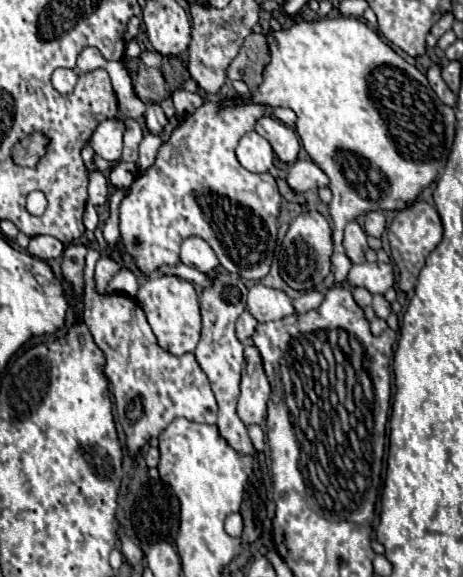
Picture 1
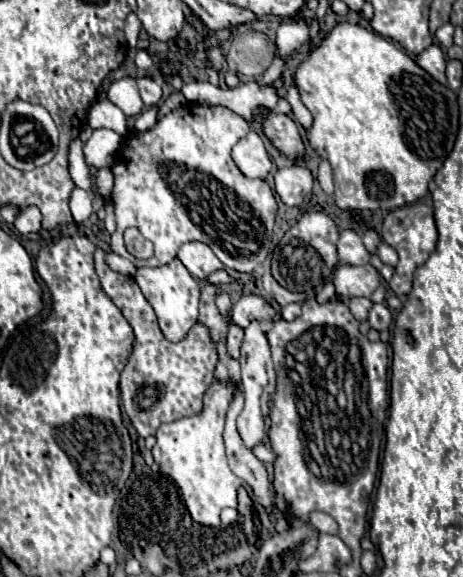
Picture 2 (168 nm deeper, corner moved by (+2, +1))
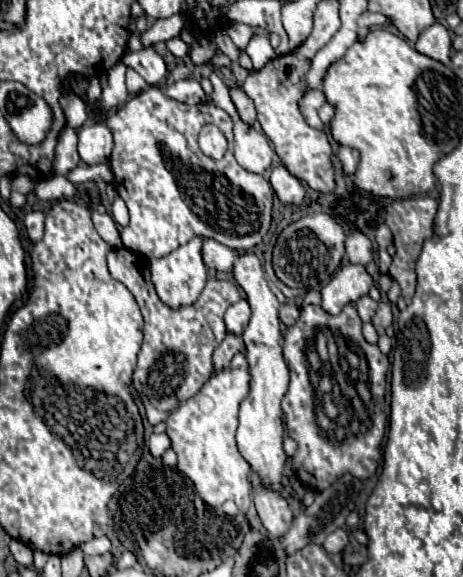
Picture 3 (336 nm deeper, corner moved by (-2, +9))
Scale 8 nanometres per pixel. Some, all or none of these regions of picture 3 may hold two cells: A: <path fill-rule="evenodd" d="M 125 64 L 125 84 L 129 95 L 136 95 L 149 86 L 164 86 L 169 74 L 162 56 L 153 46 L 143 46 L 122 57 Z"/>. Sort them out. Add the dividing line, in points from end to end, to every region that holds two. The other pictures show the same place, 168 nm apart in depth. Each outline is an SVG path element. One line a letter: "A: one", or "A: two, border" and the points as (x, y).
A: two, border (127, 67), (131, 67), (148, 84)

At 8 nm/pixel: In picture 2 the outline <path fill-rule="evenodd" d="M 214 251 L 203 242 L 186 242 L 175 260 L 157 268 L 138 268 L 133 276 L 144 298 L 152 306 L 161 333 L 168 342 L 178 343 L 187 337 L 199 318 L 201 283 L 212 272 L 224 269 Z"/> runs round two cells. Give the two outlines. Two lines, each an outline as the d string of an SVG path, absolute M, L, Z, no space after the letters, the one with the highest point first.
M186 242L180 246L177 257L188 269L188 273L201 283L204 283L207 276L212 272L225 268L214 251L203 242Z
M178 257L157 268L138 268L133 277L144 298L152 306L164 338L173 343L183 341L199 318L201 282L188 273Z

